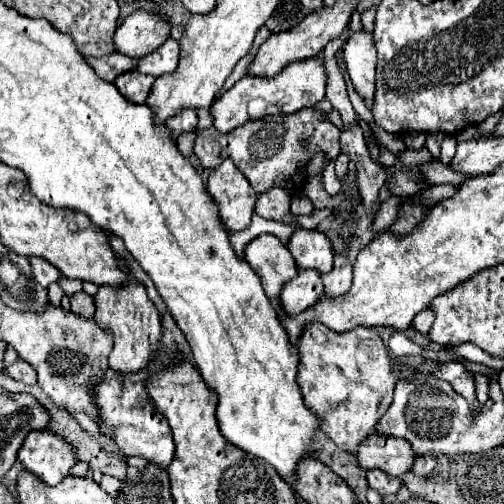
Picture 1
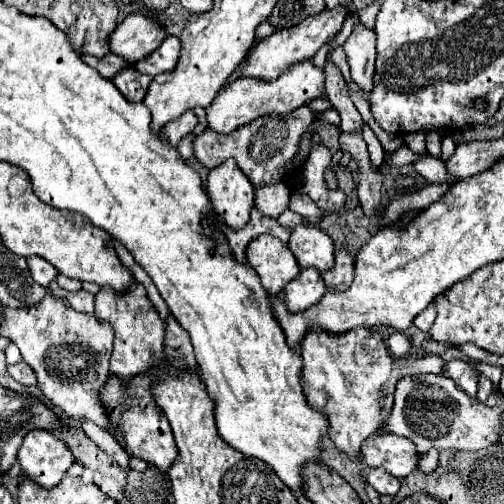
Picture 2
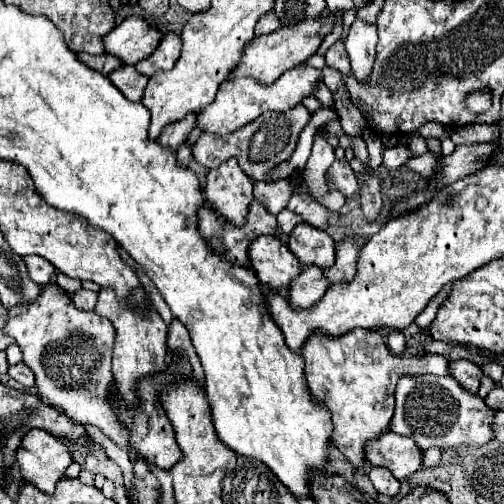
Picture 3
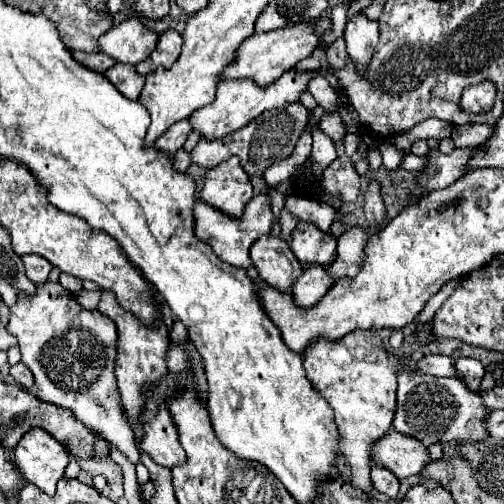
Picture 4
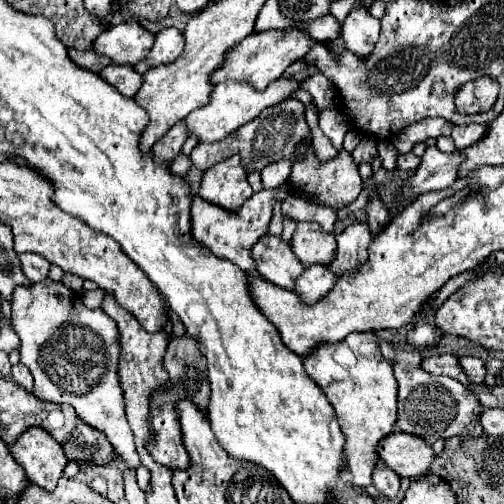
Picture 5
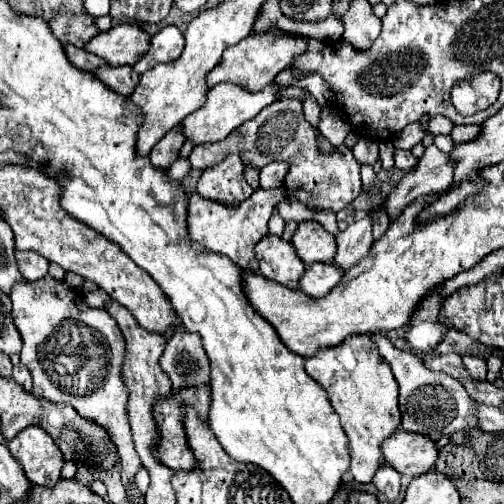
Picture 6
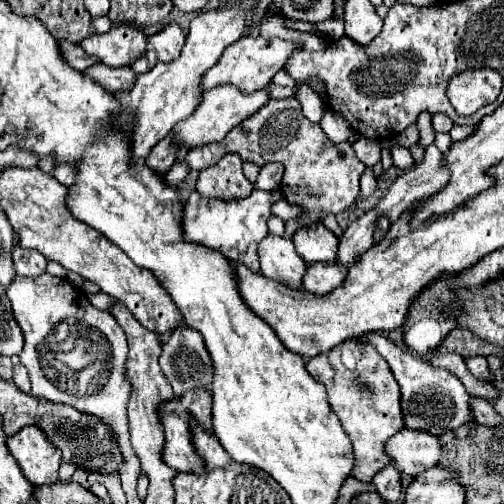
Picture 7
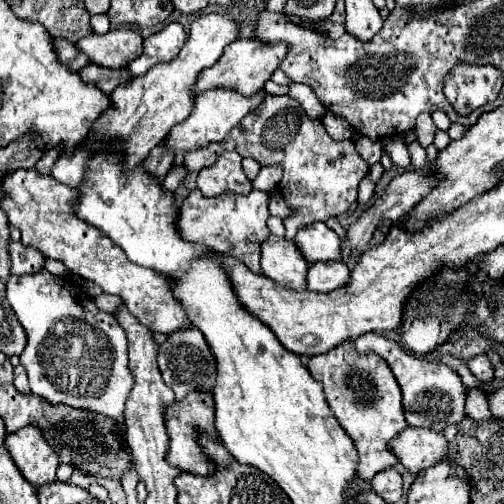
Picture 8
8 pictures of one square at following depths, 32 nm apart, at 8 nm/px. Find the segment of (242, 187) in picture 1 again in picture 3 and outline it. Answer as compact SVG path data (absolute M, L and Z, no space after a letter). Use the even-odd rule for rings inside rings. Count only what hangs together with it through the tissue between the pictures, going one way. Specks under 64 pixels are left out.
M234 158L208 172L204 196L218 216L236 226L244 224L248 218L248 208L254 200L252 182L238 168L238 162Z

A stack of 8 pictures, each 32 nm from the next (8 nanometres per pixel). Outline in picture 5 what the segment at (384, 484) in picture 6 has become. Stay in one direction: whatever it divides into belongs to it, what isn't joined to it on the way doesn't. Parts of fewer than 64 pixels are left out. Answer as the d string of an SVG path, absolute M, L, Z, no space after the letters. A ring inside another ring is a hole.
M376 466L372 472L372 484L386 496L386 498L396 498L398 488L400 488L400 478L396 476L396 472L392 472L386 466Z

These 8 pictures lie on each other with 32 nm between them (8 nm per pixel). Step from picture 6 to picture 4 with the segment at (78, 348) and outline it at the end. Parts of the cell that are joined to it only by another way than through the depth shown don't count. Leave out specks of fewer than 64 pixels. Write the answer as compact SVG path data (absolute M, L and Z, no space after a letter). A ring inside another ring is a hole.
M44 282L38 286L36 296L22 294L20 300L10 308L8 332L16 336L22 362L32 370L36 380L36 396L54 406L68 408L76 420L86 424L88 428L98 430L108 442L112 442L118 450L122 450L132 464L140 462L140 452L132 440L132 428L126 422L120 392L114 376L114 356L116 356L116 326L108 316L102 316L98 310L84 310L76 304L74 296L64 290L58 282Z

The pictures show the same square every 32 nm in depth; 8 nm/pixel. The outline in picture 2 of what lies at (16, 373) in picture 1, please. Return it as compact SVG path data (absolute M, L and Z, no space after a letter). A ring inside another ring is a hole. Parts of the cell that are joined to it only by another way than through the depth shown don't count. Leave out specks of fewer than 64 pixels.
M18 362L14 366L8 366L8 374L18 380L20 384L26 384L26 386L34 386L36 384L36 374L32 372L32 368L28 368L28 364L24 362Z

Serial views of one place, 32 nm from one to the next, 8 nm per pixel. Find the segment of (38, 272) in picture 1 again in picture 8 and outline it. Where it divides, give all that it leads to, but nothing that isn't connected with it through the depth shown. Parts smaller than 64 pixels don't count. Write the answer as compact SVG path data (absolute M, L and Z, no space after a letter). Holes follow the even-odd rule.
M10 242L10 258L12 258L12 274L36 274L44 270L44 256L36 252L36 248L28 248L22 242Z

